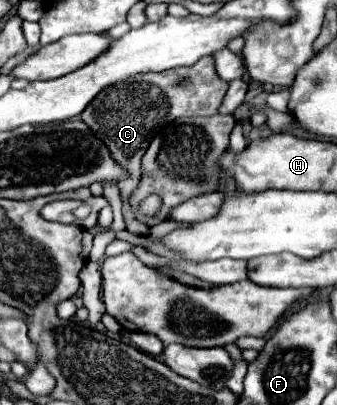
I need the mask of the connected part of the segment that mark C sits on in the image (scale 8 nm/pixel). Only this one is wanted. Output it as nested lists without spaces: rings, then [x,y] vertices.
[[[201,57],[191,67],[167,69],[161,73],[139,73],[137,77],[129,77],[119,81],[117,85],[105,87],[81,113],[81,119],[89,129],[105,143],[111,157],[127,171],[127,179],[117,181],[121,189],[123,201],[123,217],[127,223],[127,231],[133,235],[149,235],[149,227],[133,217],[129,207],[129,195],[139,183],[141,177],[141,159],[145,149],[149,147],[149,139],[159,133],[159,129],[179,117],[197,117],[197,115],[215,115],[229,83],[223,81],[215,71],[213,57]]]

